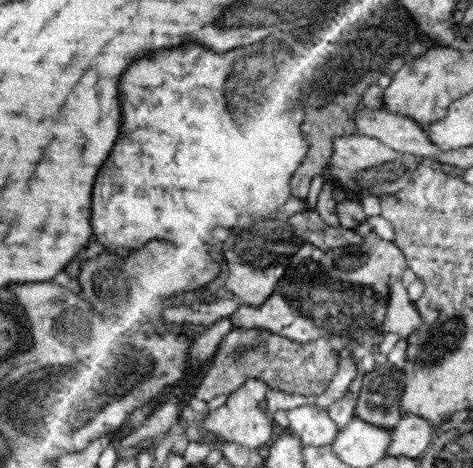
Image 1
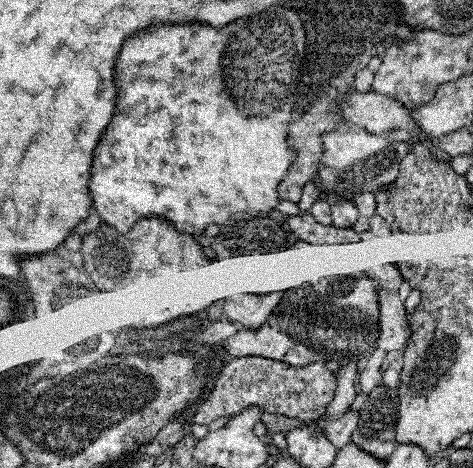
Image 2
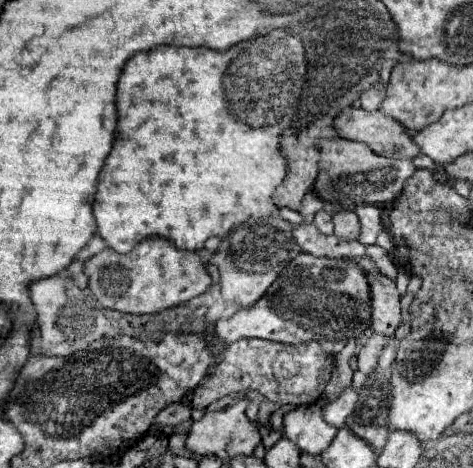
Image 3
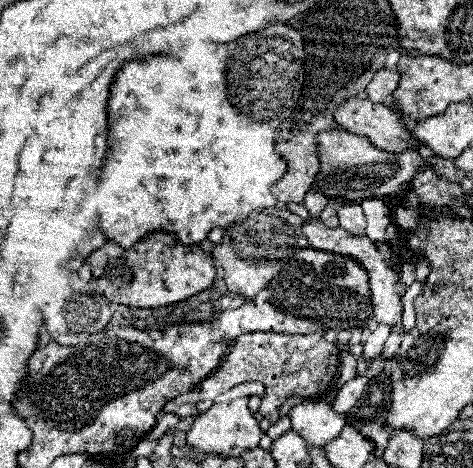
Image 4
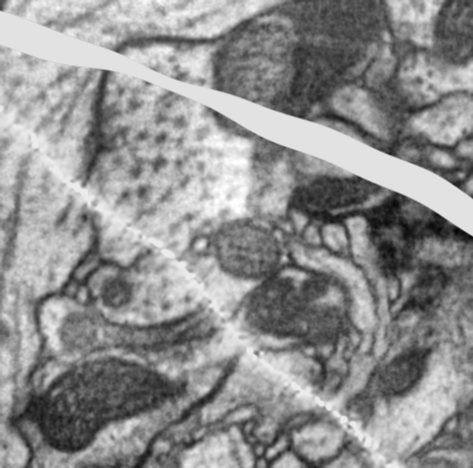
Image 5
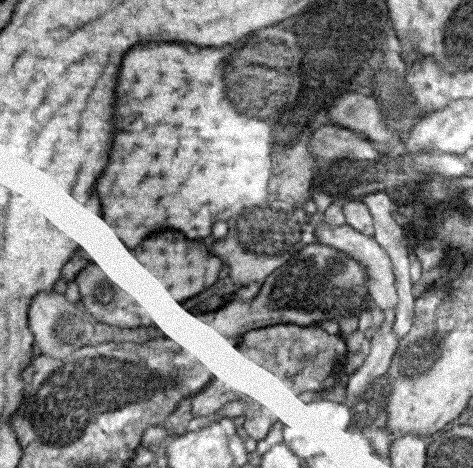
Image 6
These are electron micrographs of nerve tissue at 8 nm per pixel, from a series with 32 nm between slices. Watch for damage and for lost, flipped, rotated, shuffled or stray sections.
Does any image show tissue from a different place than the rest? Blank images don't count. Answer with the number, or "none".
none

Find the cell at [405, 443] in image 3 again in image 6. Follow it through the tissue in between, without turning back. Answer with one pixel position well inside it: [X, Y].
[408, 459]

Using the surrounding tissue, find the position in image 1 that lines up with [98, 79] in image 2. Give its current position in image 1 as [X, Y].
[98, 108]

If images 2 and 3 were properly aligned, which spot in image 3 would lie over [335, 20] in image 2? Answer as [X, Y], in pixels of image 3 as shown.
[340, 45]

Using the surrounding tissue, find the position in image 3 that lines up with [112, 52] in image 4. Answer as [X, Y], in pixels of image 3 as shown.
[117, 45]

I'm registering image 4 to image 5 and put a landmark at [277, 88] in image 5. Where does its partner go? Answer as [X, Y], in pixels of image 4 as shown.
[281, 101]

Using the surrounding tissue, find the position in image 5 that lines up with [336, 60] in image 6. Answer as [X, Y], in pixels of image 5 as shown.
[331, 47]

